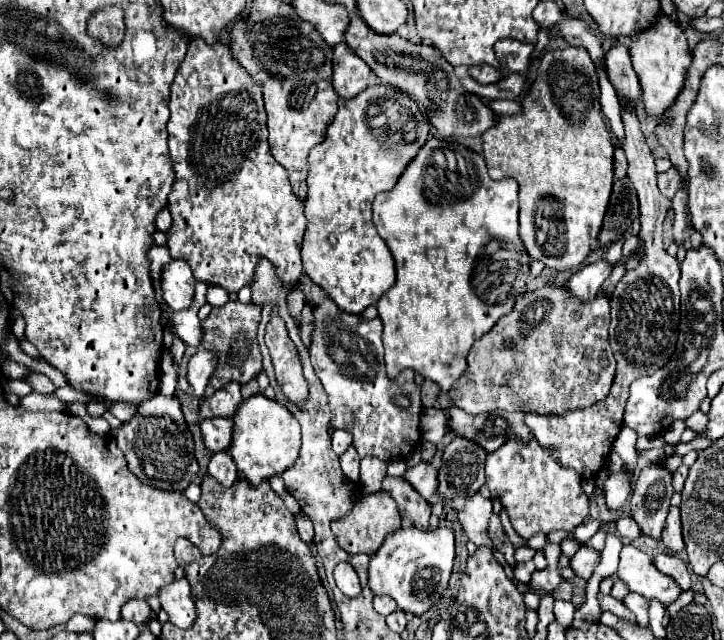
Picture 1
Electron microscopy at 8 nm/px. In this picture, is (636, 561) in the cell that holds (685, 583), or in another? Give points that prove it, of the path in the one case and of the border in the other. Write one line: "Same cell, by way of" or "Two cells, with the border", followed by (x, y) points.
Two cells, with the border (653, 559), (655, 567), (661, 573), (664, 573), (667, 577), (670, 577), (670, 580), (673, 580), (674, 584), (677, 584), (678, 588), (682, 592)

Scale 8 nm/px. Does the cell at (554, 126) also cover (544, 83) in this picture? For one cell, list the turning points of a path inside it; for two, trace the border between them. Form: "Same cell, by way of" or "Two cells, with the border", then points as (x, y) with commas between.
Same cell, by way of (550, 105)

